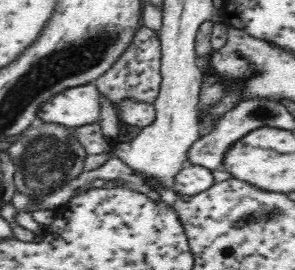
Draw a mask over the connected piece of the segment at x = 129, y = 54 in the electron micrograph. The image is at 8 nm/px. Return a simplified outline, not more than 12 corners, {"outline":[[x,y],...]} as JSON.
{"outline":[[143,24],[128,49],[95,79],[114,104],[154,104],[161,43]]}

